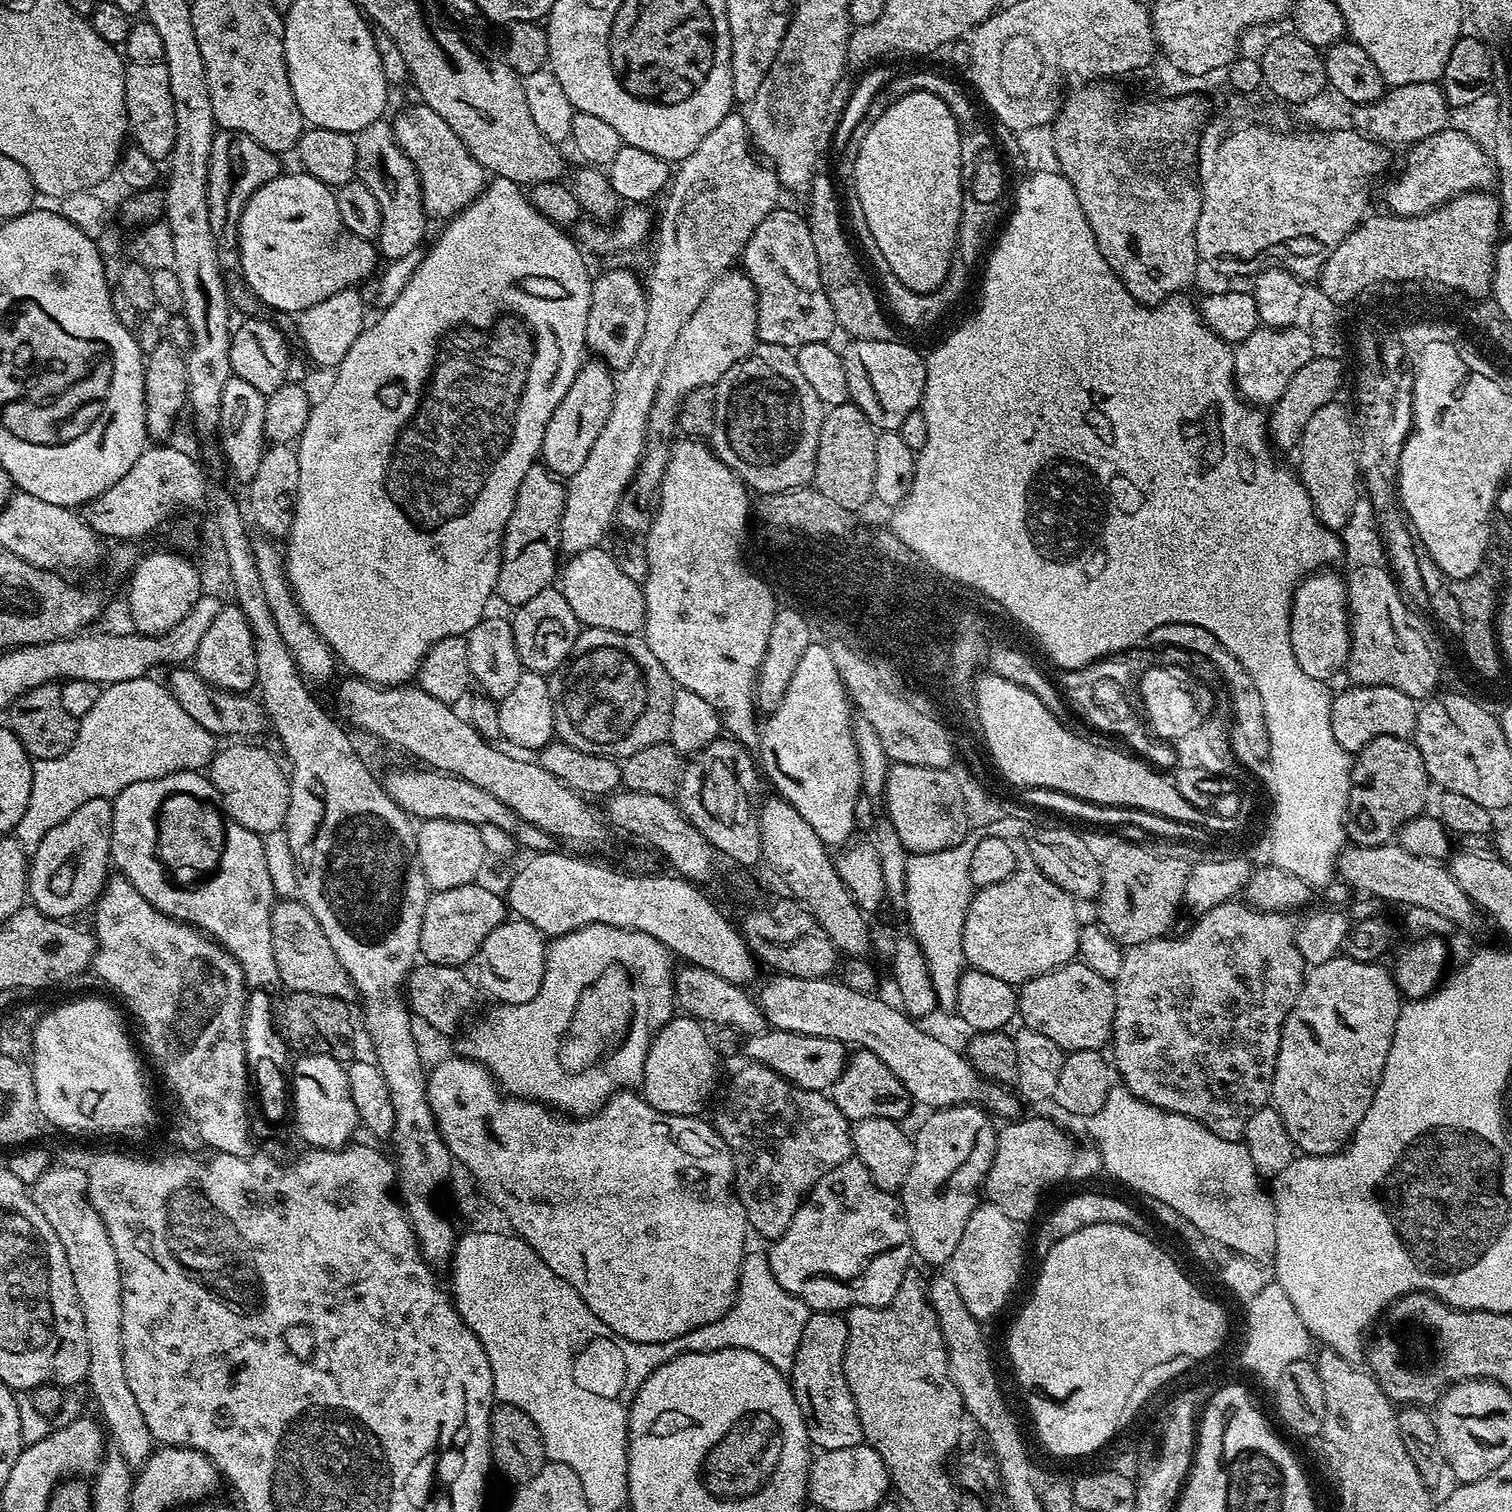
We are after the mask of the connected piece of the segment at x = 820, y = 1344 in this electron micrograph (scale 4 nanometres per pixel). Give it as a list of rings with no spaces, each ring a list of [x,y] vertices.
[[[812,1312],[806,1322],[806,1330],[802,1330],[802,1342],[798,1342],[798,1350],[794,1354],[794,1366],[790,1373],[792,1393],[802,1410],[809,1441],[820,1450],[846,1450],[846,1446],[858,1446],[864,1440],[856,1403],[850,1394],[850,1386],[846,1386],[844,1347],[847,1337],[848,1322],[841,1313]]]

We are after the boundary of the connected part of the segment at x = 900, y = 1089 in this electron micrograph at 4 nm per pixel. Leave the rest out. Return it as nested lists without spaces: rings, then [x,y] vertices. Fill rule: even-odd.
[[[863,1050],[853,1051],[849,1055],[842,1074],[832,1083],[830,1098],[834,1102],[834,1106],[838,1106],[838,1110],[842,1110],[842,1114],[849,1122],[859,1122],[870,1118],[900,1122],[907,1114],[908,1107],[913,1107],[914,1104],[906,1086],[902,1086],[902,1082],[898,1082],[898,1078],[894,1078],[890,1066],[886,1066],[886,1062],[882,1062],[882,1058],[878,1058],[878,1054],[870,1054]]]

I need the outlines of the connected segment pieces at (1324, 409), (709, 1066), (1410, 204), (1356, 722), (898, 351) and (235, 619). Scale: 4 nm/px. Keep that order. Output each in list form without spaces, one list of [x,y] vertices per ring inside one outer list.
[[[1340,402],[1323,404],[1314,410],[1310,422],[1306,422],[1306,430],[1302,430],[1298,453],[1300,452],[1300,468],[1298,475],[1312,504],[1316,517],[1323,522],[1325,528],[1341,530],[1354,510],[1358,501],[1356,482],[1358,469],[1355,453],[1355,442],[1352,440],[1352,416],[1340,405]]]
[[[684,1014],[672,1017],[656,1032],[648,1047],[640,1092],[647,1104],[659,1113],[694,1116],[702,1112],[716,1082],[718,1063],[711,1037],[704,1029],[698,1020]]]
[[[1451,126],[1407,149],[1404,169],[1384,192],[1387,211],[1394,216],[1421,216],[1464,192],[1488,190],[1497,183],[1497,166],[1478,142]]]
[[[1357,684],[1348,686],[1345,692],[1336,692],[1332,698],[1330,710],[1330,727],[1334,729],[1334,738],[1338,738],[1338,746],[1350,754],[1355,754],[1367,746],[1374,738],[1393,736],[1409,739],[1416,730],[1417,701],[1402,694],[1402,690],[1394,690],[1390,686],[1377,684]]]
[[[896,338],[888,341],[849,339],[848,345],[842,348],[846,366],[846,386],[851,403],[856,404],[872,426],[880,432],[899,432],[902,422],[906,422],[906,414],[917,411],[924,399],[925,357],[919,356],[910,345],[899,344],[899,342],[900,340]]]
[[[225,603],[206,634],[203,634],[194,657],[194,669],[205,683],[227,692],[244,694],[249,691],[248,687],[256,684],[252,631],[235,603]]]

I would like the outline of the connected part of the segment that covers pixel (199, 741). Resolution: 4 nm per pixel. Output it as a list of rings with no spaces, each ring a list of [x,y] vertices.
[[[143,675],[130,682],[107,685],[90,712],[78,720],[76,737],[70,750],[58,758],[33,763],[30,802],[26,806],[26,814],[22,814],[14,829],[14,839],[25,854],[33,853],[54,826],[90,799],[114,798],[126,790],[126,786],[134,786],[134,782],[162,778],[171,772],[204,770],[211,764],[212,757],[218,751],[217,737],[190,718],[163,683],[160,685],[158,681],[148,679],[152,678]]]

